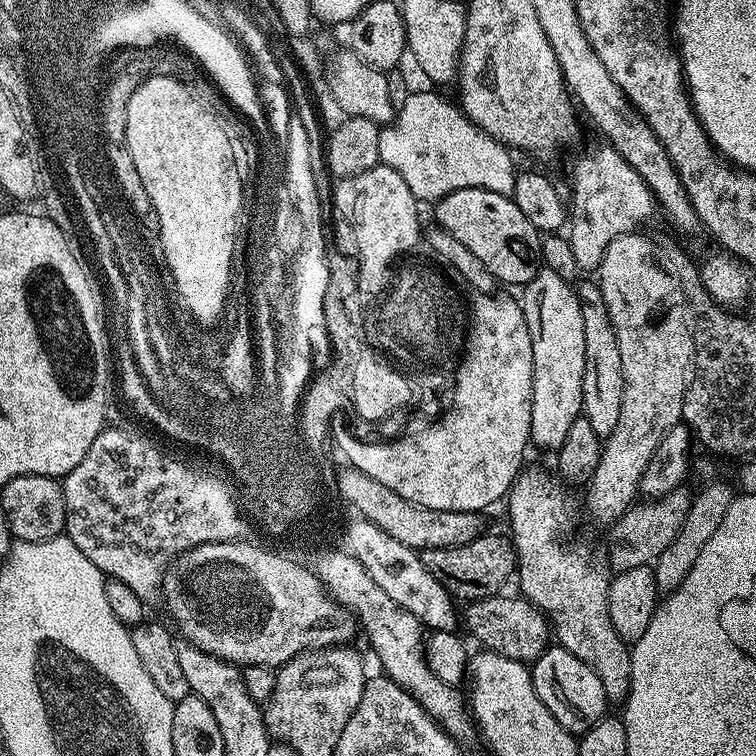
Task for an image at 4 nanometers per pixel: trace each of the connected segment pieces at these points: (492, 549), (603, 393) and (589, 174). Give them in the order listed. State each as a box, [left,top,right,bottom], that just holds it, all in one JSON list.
[[419,534,517,602],[579,283,622,438],[566,142,658,266]]

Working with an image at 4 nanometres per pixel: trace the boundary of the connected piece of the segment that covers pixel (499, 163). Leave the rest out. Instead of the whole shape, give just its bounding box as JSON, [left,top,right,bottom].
[380,91,518,202]

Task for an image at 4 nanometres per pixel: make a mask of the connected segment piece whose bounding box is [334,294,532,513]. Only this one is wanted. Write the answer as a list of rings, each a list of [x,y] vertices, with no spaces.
[[[480,294],[475,298],[472,304],[471,321],[478,324],[478,335],[472,336],[472,352],[466,353],[464,366],[454,372],[454,383],[460,387],[460,393],[456,396],[456,408],[452,411],[452,416],[448,416],[448,420],[444,420],[444,424],[436,424],[436,428],[432,428],[432,432],[424,432],[420,436],[412,436],[412,440],[404,440],[402,444],[383,444],[383,448],[371,450],[370,446],[359,443],[356,438],[352,438],[342,432],[336,432],[334,436],[334,444],[340,447],[340,452],[345,456],[347,463],[351,467],[357,468],[362,474],[366,474],[370,478],[374,478],[374,482],[382,482],[382,486],[386,486],[389,490],[394,490],[394,494],[402,494],[402,498],[406,498],[406,502],[414,502],[418,506],[426,506],[430,510],[462,510],[463,512],[479,512],[483,513],[484,508],[488,508],[491,504],[496,504],[505,499],[512,490],[512,485],[516,482],[516,477],[520,475],[524,464],[524,451],[530,448],[530,410],[532,409],[532,343],[530,342],[530,330],[526,326],[526,318],[524,317],[524,309],[519,299],[511,300],[508,296],[500,296],[501,294]]]

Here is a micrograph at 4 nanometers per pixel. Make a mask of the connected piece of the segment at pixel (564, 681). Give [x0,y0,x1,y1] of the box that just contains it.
[531,646,610,734]

